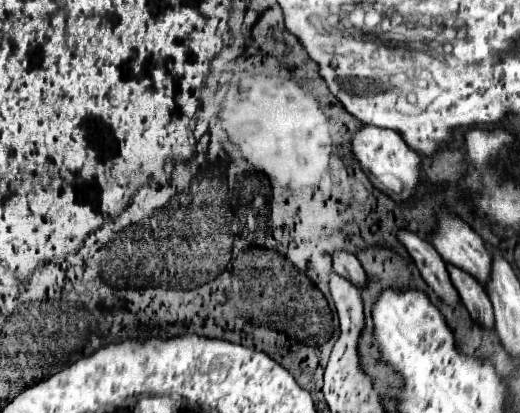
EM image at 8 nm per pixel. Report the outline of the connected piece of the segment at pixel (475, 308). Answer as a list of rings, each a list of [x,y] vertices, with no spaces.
[[[446,263],[446,269],[450,273],[452,285],[456,287],[456,291],[460,295],[460,301],[466,305],[466,309],[472,313],[472,317],[476,317],[476,321],[480,321],[480,325],[488,325],[488,329],[494,327],[492,303],[486,295],[486,289],[482,287],[482,283],[452,263]]]

